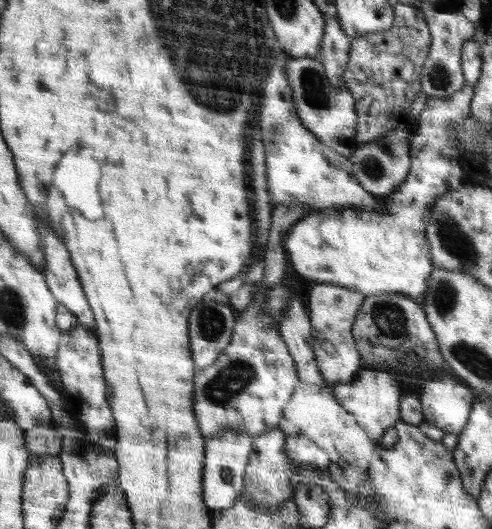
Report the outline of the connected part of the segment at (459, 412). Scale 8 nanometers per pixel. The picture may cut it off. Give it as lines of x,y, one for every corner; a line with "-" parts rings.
455,375
434,376
417,391
423,419
445,433
459,435
470,421
473,391

